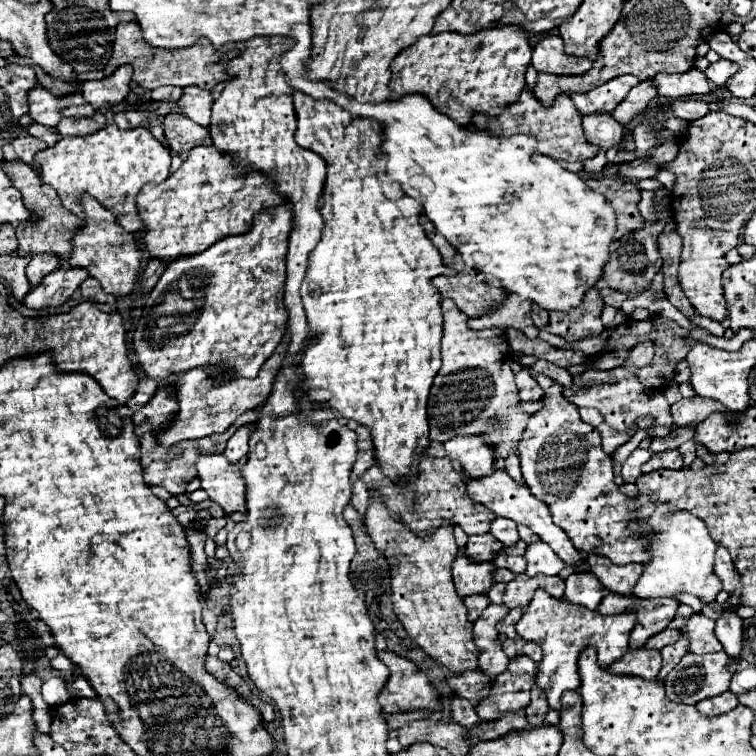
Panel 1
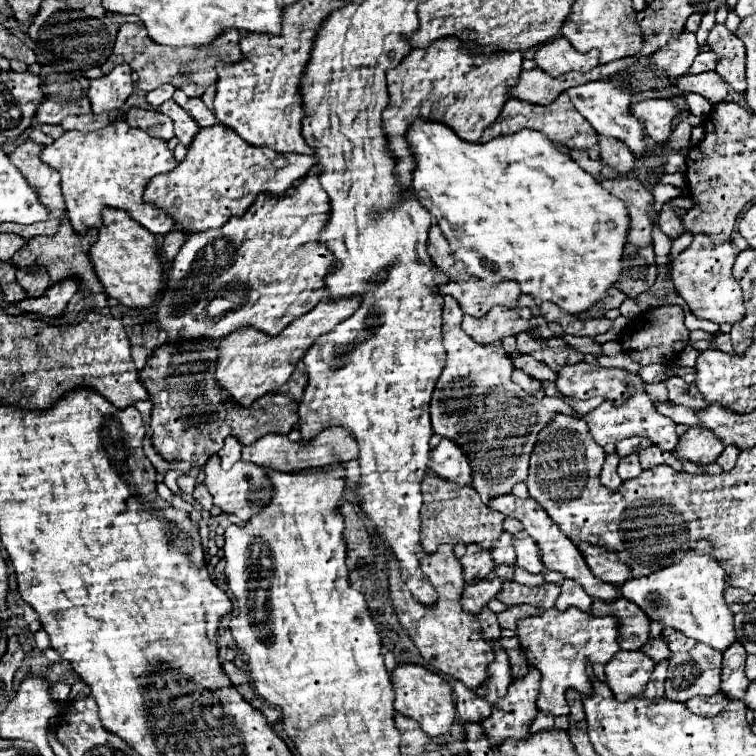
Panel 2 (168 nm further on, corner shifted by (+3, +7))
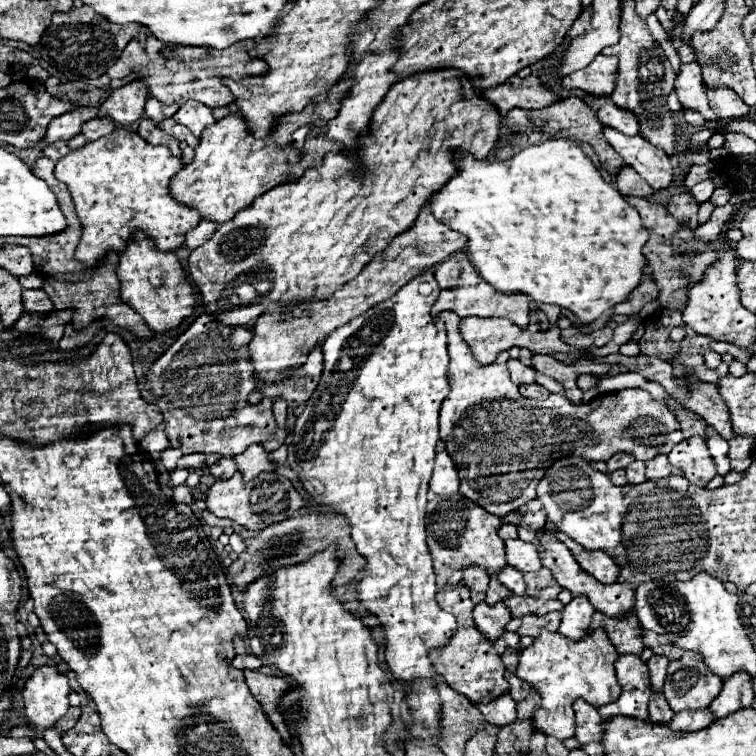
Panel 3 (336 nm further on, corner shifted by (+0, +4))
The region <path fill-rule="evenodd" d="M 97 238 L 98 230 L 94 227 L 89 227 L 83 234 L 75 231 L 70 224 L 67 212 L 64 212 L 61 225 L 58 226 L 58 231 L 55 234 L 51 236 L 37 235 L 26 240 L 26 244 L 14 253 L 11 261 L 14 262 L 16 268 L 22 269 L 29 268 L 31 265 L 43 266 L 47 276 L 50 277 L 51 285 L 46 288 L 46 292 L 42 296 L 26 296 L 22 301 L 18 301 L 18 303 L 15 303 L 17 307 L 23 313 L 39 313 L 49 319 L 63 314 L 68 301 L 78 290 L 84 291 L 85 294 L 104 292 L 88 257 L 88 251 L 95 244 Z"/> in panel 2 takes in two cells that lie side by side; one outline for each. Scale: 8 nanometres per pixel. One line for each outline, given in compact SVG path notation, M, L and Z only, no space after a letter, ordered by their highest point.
M64 212L61 225L58 226L58 231L51 236L37 235L26 240L26 244L18 249L12 256L11 261L14 262L16 268L26 269L31 265L43 266L47 276L50 277L51 284L66 280L67 277L74 277L79 280L79 290L89 293L104 292L98 276L94 271L93 265L88 257L88 251L98 238L98 230L94 227L89 227L86 233L80 234L74 230L70 224L67 212Z
M67 277L66 280L55 282L46 288L42 296L28 297L15 303L23 313L40 314L46 319L59 316L64 313L68 301L81 287L79 280L74 277Z

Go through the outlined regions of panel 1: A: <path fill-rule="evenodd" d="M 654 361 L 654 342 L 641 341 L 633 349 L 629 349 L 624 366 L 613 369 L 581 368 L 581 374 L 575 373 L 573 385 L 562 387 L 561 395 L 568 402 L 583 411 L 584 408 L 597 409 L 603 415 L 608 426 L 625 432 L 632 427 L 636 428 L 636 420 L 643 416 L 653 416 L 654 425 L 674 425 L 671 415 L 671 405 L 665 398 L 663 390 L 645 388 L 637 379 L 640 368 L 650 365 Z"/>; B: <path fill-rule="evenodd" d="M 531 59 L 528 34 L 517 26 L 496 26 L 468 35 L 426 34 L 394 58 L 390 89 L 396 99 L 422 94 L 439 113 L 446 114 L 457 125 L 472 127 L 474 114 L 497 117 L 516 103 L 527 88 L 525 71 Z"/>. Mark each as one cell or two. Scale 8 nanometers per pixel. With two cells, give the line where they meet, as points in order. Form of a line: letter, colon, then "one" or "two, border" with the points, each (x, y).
A: one
B: one

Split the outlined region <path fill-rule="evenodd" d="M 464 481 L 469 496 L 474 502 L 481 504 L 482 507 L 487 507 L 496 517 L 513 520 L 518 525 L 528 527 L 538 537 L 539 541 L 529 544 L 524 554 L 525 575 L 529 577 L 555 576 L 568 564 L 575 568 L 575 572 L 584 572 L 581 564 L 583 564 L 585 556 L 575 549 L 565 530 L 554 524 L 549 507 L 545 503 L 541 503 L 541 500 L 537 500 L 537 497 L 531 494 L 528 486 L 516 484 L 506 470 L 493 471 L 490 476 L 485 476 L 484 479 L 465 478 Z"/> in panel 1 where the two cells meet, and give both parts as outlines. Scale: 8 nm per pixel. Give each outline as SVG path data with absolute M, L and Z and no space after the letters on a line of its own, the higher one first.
M506 470L493 471L490 476L485 476L484 479L465 478L464 481L469 496L474 502L481 504L482 507L487 507L496 517L513 520L518 525L528 527L540 541L549 545L553 552L561 558L564 565L573 566L575 572L584 572L581 564L583 564L585 556L575 549L565 530L554 524L549 507L545 503L541 503L541 500L537 500L537 497L531 494L528 486L516 484Z
M532 542L527 546L524 554L526 561L525 575L535 577L537 575L555 576L565 568L561 558L553 552L545 542Z

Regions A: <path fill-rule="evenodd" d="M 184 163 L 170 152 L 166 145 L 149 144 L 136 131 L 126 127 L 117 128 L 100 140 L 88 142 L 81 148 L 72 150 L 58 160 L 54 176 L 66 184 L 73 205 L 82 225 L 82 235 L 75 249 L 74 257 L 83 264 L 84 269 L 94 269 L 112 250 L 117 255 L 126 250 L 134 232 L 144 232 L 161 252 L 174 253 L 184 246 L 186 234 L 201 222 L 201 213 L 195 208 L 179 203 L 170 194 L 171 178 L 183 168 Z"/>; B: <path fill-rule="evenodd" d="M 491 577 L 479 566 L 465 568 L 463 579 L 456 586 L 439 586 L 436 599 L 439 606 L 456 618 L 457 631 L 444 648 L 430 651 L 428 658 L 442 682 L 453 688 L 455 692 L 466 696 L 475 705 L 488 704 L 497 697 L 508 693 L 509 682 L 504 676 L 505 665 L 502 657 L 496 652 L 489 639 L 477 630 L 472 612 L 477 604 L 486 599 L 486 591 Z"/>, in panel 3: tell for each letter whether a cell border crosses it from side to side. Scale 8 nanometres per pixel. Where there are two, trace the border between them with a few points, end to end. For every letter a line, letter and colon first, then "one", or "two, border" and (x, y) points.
A: one
B: two, border (459, 584), (462, 584), (469, 590), (469, 597), (476, 604)

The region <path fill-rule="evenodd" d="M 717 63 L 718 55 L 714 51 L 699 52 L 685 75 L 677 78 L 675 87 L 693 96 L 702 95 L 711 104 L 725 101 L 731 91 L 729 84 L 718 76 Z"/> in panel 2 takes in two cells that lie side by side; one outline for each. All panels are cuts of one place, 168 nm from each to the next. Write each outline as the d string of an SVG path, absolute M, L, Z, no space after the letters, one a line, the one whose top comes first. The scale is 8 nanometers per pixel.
M702 51L696 55L694 62L687 73L699 74L702 72L716 72L718 55L714 51Z
M702 72L699 74L685 73L677 78L675 87L679 91L687 91L693 96L704 97L711 104L717 104L727 99L729 84L718 76L717 72Z

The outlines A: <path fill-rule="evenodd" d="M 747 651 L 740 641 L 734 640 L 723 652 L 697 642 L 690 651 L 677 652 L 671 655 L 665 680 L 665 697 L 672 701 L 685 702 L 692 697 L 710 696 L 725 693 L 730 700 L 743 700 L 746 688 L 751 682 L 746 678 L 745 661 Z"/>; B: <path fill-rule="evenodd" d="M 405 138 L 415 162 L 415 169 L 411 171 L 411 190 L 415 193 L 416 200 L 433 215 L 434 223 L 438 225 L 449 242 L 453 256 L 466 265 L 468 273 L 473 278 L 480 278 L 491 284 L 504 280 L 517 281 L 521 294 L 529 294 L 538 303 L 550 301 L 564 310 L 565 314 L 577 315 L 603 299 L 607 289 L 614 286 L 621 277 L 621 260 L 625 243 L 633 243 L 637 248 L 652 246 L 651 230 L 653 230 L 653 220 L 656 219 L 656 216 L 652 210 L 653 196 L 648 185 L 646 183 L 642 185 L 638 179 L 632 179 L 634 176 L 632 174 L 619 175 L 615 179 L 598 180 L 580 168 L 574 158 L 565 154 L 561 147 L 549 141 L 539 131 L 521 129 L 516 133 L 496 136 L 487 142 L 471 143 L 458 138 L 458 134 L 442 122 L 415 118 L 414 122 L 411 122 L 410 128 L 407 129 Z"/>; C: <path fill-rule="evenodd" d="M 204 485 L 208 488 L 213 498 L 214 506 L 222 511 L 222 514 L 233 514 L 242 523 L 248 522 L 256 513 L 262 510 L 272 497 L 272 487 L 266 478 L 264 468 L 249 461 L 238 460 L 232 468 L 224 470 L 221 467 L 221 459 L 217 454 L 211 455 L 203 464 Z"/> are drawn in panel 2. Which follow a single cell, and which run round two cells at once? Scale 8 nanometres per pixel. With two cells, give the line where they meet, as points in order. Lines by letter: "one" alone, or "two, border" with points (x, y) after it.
A: two, border (723, 652), (720, 665), (720, 691)
B: two, border (599, 180), (598, 182), (602, 186), (622, 201), (628, 211), (627, 241)
C: one

